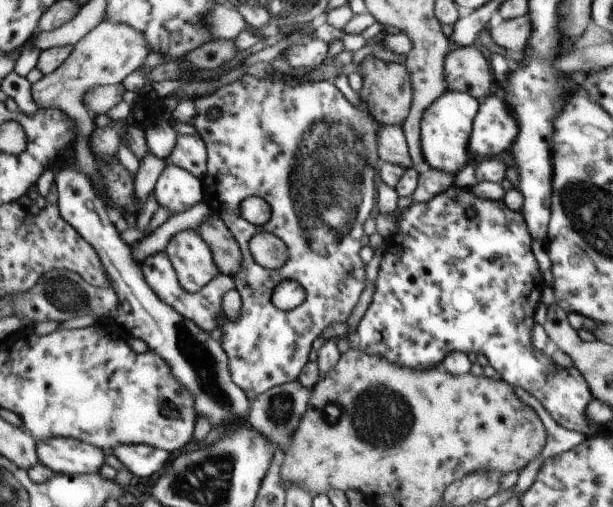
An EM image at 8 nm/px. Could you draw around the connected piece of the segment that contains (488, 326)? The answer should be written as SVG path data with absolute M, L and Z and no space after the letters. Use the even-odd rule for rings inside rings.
M464 183L457 188L451 184L431 200L424 203L413 203L409 207L400 210L394 233L389 235L383 243L384 249L377 276L373 283L370 305L356 326L357 338L354 339L357 340L357 349L361 349L367 354L383 356L391 364L406 366L410 369L420 369L421 371L428 371L440 365L443 359L446 359L446 356L452 352L483 354L488 360L488 365L495 370L497 375L499 374L501 381L505 381L508 385L519 386L527 394L536 398L559 426L566 428L568 431L583 433L584 436L595 432L597 425L589 423L584 415L586 404L593 399L586 380L575 367L559 368L559 366L555 366L541 351L535 350L532 345L533 341L529 340L529 332L533 332L533 324L536 323L533 322L533 310L535 310L535 306L537 306L537 302L541 298L541 290L543 290L543 279L529 247L531 239L530 233L526 229L525 218L519 210L512 211L505 207L503 202L493 202L493 200L476 197L469 192L469 186ZM467 208L473 210L473 214L469 217L465 215Z

